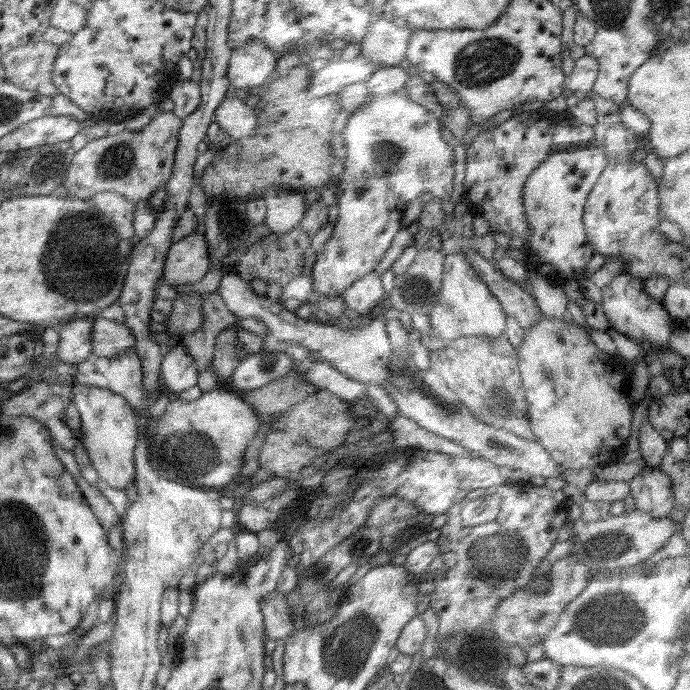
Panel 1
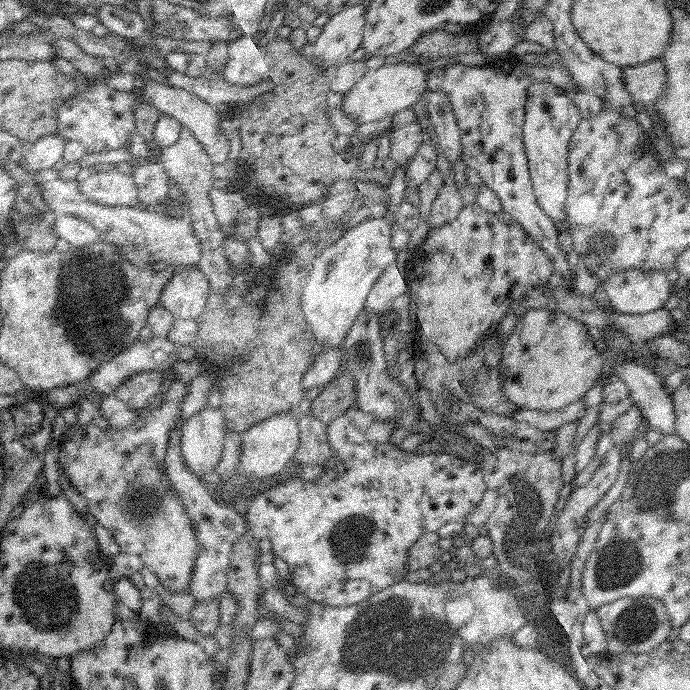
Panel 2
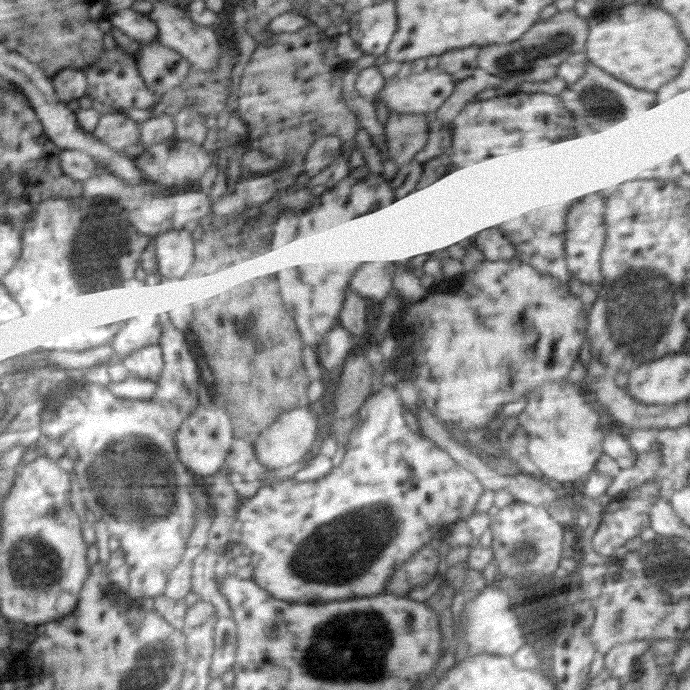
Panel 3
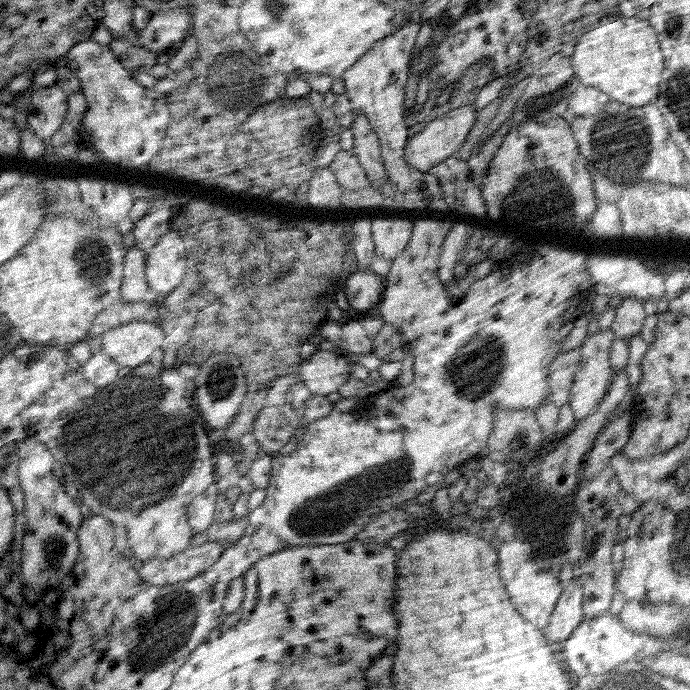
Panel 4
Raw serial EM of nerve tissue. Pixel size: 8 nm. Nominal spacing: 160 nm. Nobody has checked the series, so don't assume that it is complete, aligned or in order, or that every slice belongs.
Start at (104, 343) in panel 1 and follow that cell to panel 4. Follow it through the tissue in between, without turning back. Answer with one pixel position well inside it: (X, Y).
(137, 345)

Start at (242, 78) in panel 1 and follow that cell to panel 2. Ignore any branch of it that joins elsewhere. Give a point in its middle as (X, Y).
(252, 60)

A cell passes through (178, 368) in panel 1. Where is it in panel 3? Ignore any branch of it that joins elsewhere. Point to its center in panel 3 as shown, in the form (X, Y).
(203, 446)

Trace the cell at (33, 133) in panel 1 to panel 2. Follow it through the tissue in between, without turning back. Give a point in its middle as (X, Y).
(46, 153)

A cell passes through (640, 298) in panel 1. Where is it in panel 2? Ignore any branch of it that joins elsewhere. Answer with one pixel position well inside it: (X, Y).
(631, 293)

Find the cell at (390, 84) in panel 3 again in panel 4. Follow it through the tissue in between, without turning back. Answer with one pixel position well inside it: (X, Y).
(436, 140)

